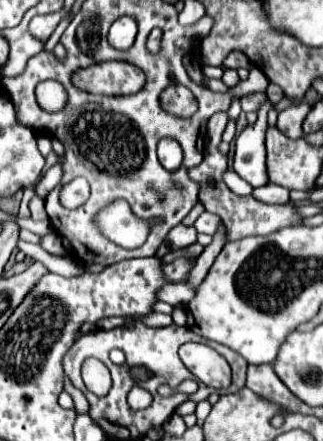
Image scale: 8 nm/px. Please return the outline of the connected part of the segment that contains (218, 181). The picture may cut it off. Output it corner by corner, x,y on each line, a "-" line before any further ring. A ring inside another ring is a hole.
226,113
214,115
208,121
208,139
206,139
206,151
204,151
204,161
200,163
200,167
192,167
188,169
188,175
192,181
196,181
200,185
200,203
206,207
206,211
220,215
224,229
226,229
226,241
238,241
242,237
248,235
268,235
278,231
280,227
300,227
302,225
302,215
296,211
294,205
286,203
286,205
266,205
256,201
254,197
240,197
236,193
232,193
226,183
224,183
224,173
228,169
228,159
226,155
220,153
218,145
220,145
220,137
226,129
228,117

